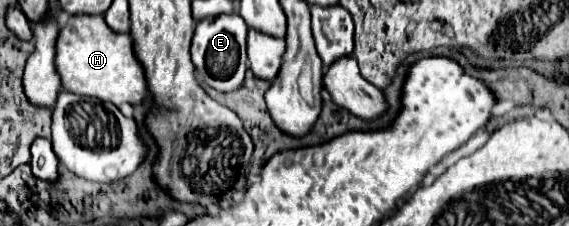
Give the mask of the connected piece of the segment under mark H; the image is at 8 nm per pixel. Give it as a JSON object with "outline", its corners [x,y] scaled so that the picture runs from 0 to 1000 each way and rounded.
{"outline":[[[121,71],[118,106],[104,133],[97,195],[97,283],[111,389],[125,416],[160,425],[213,469],[220,451],[244,460],[258,416],[255,319],[234,239],[227,150],[202,150],[181,71]]]}

